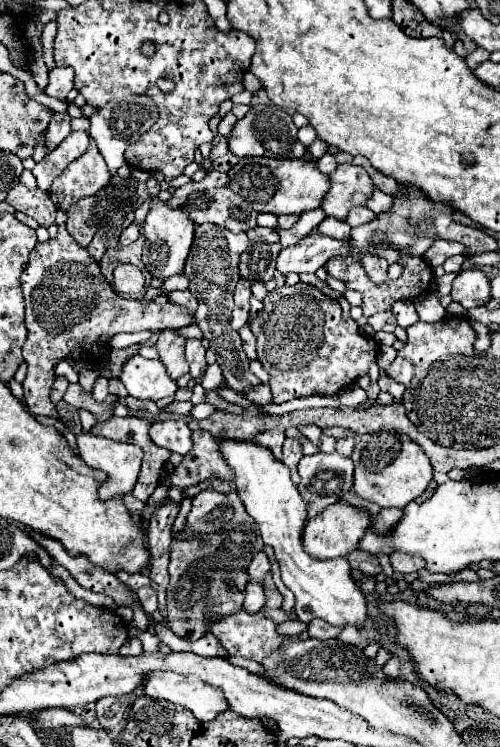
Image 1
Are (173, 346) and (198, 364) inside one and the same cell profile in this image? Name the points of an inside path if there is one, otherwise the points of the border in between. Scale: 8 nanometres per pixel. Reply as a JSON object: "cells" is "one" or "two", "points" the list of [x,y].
{"cells":"two","points":[[186,339],[186,342],[184,343],[184,353],[188,365],[190,366],[190,373]]}

